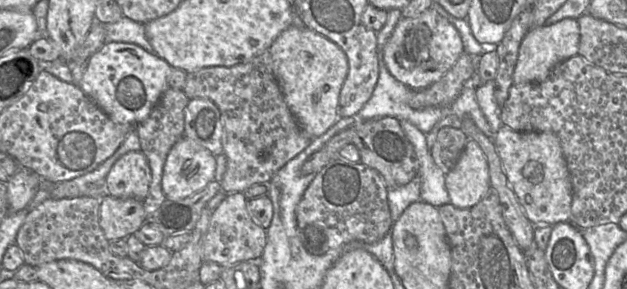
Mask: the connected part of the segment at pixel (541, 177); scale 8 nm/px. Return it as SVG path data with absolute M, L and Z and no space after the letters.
M503 125L492 140L508 182L529 221L550 226L570 221L572 181L559 138L551 132L518 132Z

